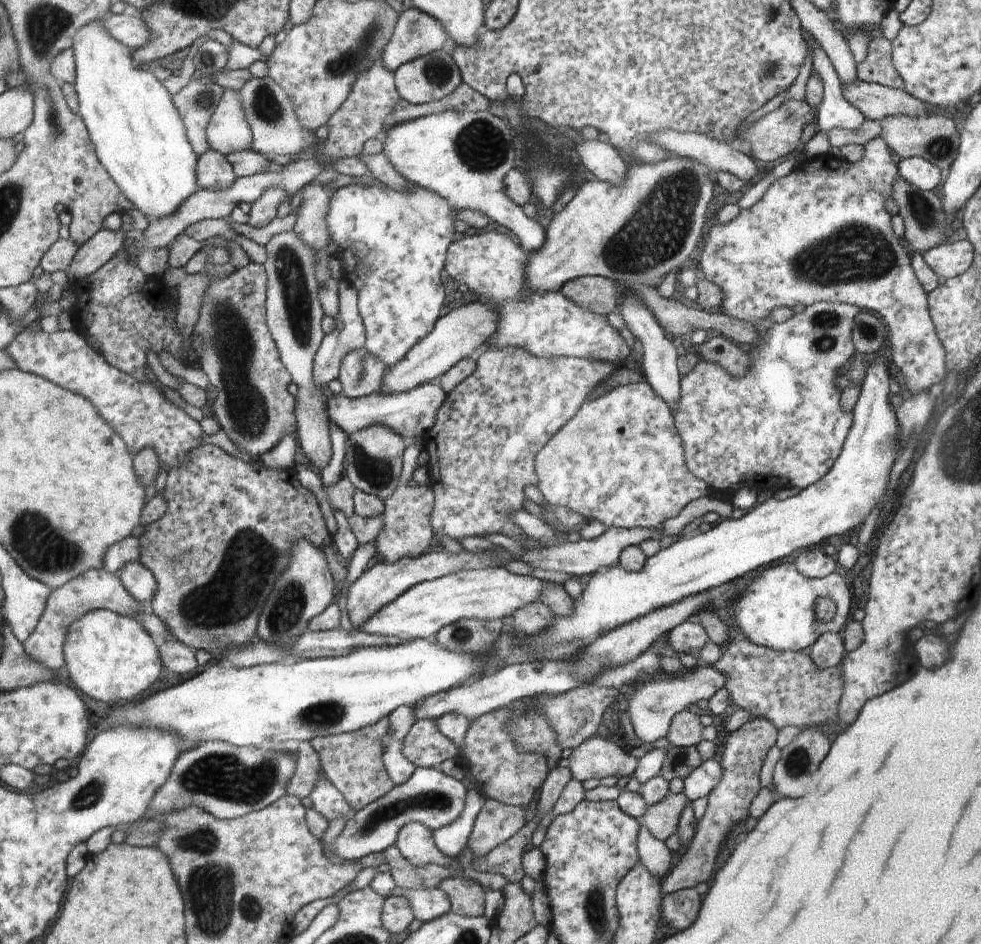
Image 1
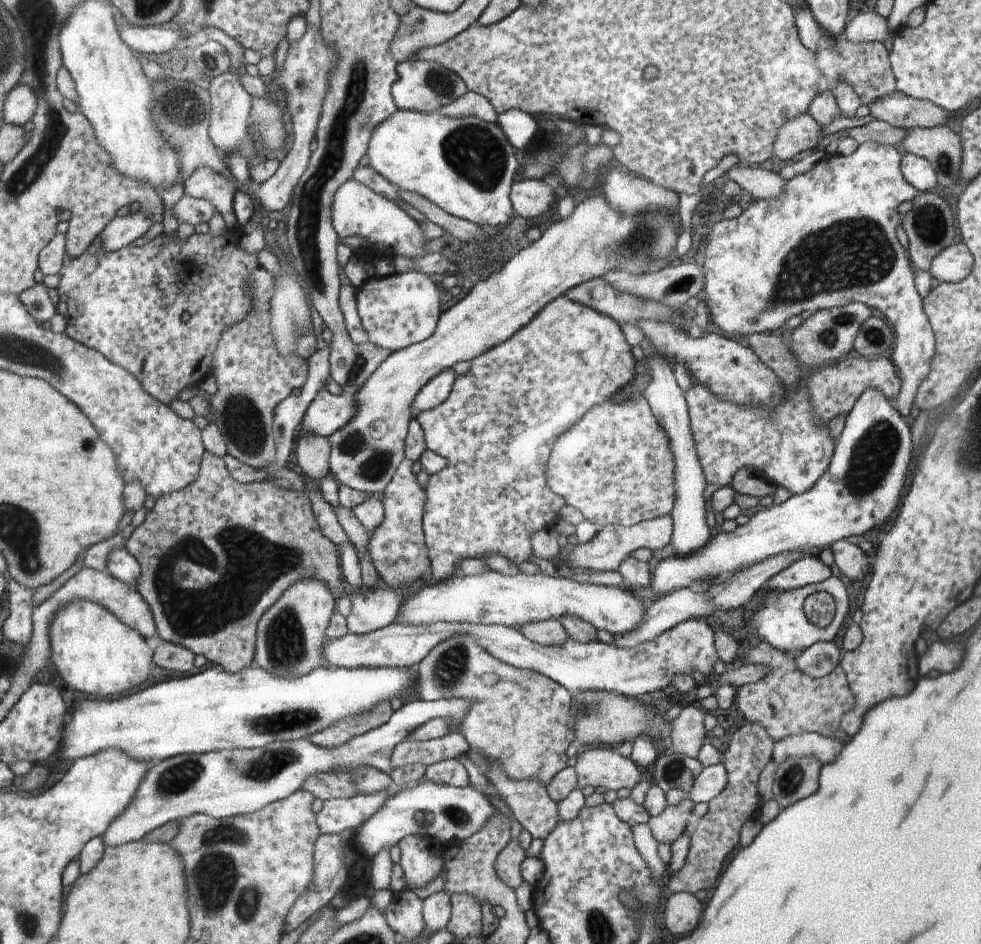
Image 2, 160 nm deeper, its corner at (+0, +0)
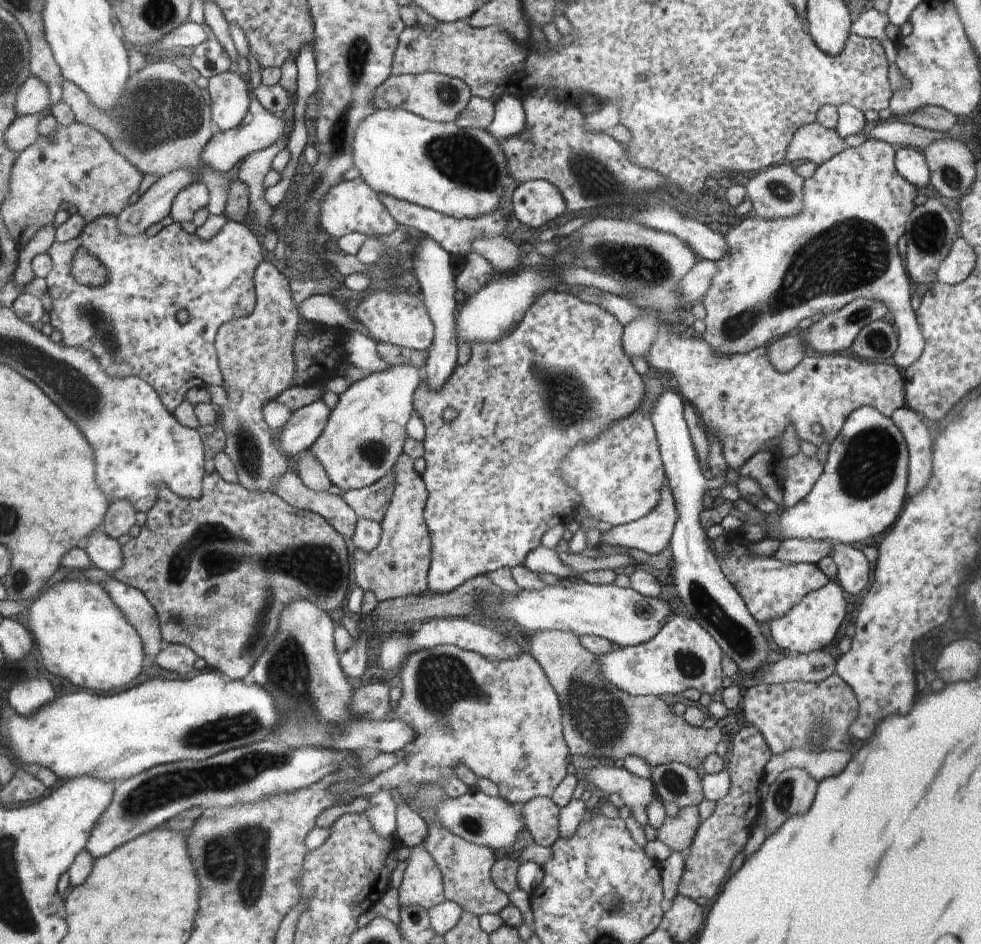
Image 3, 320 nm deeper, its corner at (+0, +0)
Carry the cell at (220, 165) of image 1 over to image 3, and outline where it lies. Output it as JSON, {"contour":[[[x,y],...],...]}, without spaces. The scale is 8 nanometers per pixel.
{"contour":[[[203,181],[194,182],[182,190],[172,203],[170,218],[174,223],[190,222],[195,213],[202,208],[207,208],[210,202],[210,190]]]}

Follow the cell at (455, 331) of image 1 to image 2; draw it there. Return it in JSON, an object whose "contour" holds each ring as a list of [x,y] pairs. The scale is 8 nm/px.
{"contour":[[[602,194],[584,200],[567,218],[562,218],[558,224],[552,224],[536,242],[519,250],[502,265],[502,268],[497,269],[485,280],[476,281],[474,288],[464,300],[442,314],[433,337],[388,354],[386,360],[378,366],[378,370],[353,397],[356,414],[352,416],[350,424],[329,437],[332,446],[329,471],[338,480],[338,485],[348,486],[362,494],[382,496],[396,476],[400,462],[405,459],[406,430],[408,422],[413,418],[413,402],[421,390],[442,370],[451,369],[460,361],[472,361],[494,346],[509,341],[514,334],[525,329],[550,302],[567,294],[574,286],[604,277],[612,270],[632,275],[650,273],[654,262],[666,260],[664,256],[672,252],[672,248],[676,246],[676,238],[682,232],[680,219],[674,220],[674,216],[668,212],[618,214],[618,210],[614,210]]]}

